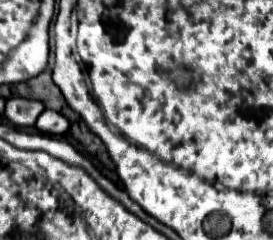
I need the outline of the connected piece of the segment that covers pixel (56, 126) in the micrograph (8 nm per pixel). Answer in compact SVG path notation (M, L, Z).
M44 110L36 122L36 128L46 134L66 134L70 130L70 122L56 110Z

